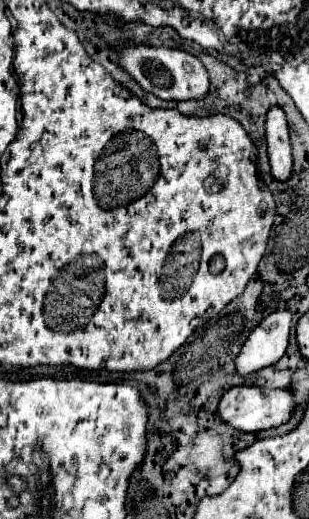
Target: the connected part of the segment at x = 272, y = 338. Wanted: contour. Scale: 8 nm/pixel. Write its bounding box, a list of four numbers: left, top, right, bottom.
[235,310,291,376]

